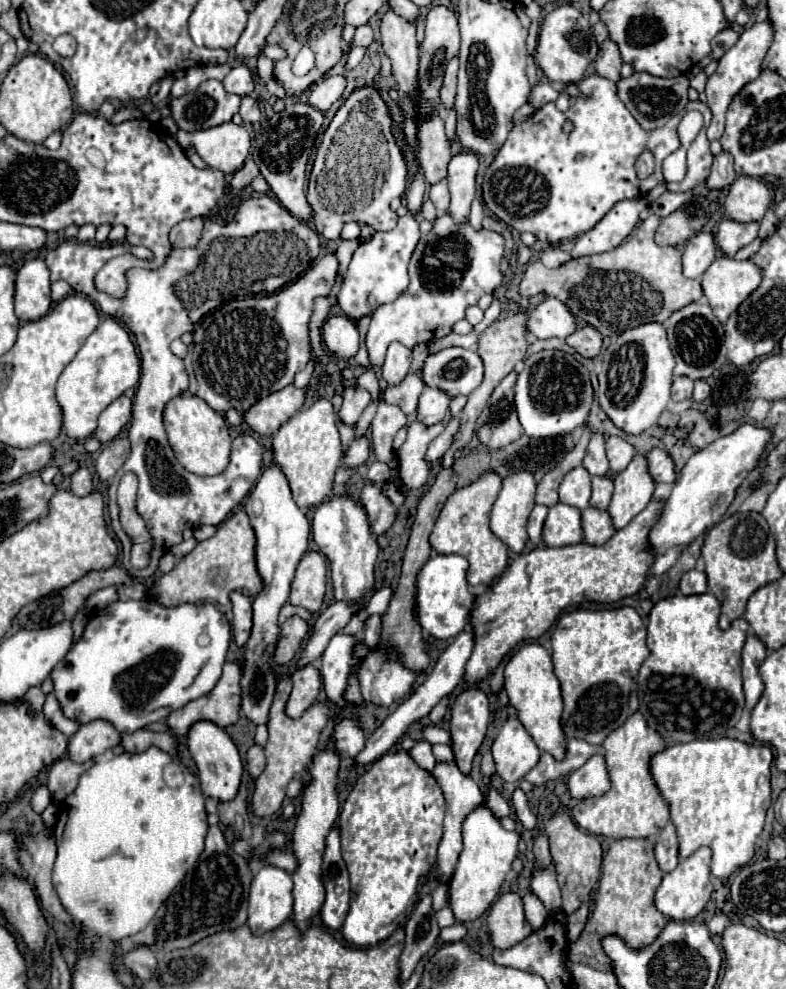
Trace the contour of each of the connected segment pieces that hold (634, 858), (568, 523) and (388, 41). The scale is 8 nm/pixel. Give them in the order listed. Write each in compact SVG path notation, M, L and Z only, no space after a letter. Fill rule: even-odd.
M624 837L612 841L610 849L604 855L594 911L588 917L588 923L578 941L570 945L568 959L590 967L612 969L612 961L608 961L608 955L604 953L604 949L600 949L600 937L604 937L604 933L620 933L620 937L624 937L624 941L628 941L632 949L650 945L668 923L666 917L654 907L654 893L662 881L662 875L664 873L660 871L654 857L652 839Z
M556 503L550 507L542 529L542 543L546 547L566 547L582 541L580 509Z
M388 9L380 21L382 49L392 61L392 73L396 85L408 93L416 95L416 65L418 65L418 41L416 27L400 17L394 9Z

